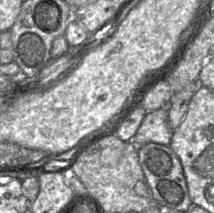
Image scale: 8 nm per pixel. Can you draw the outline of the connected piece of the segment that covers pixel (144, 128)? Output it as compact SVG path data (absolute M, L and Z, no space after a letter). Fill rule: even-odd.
M160 108L147 112L136 134L130 139L137 150L147 143L170 146L173 130L168 125L168 110Z

